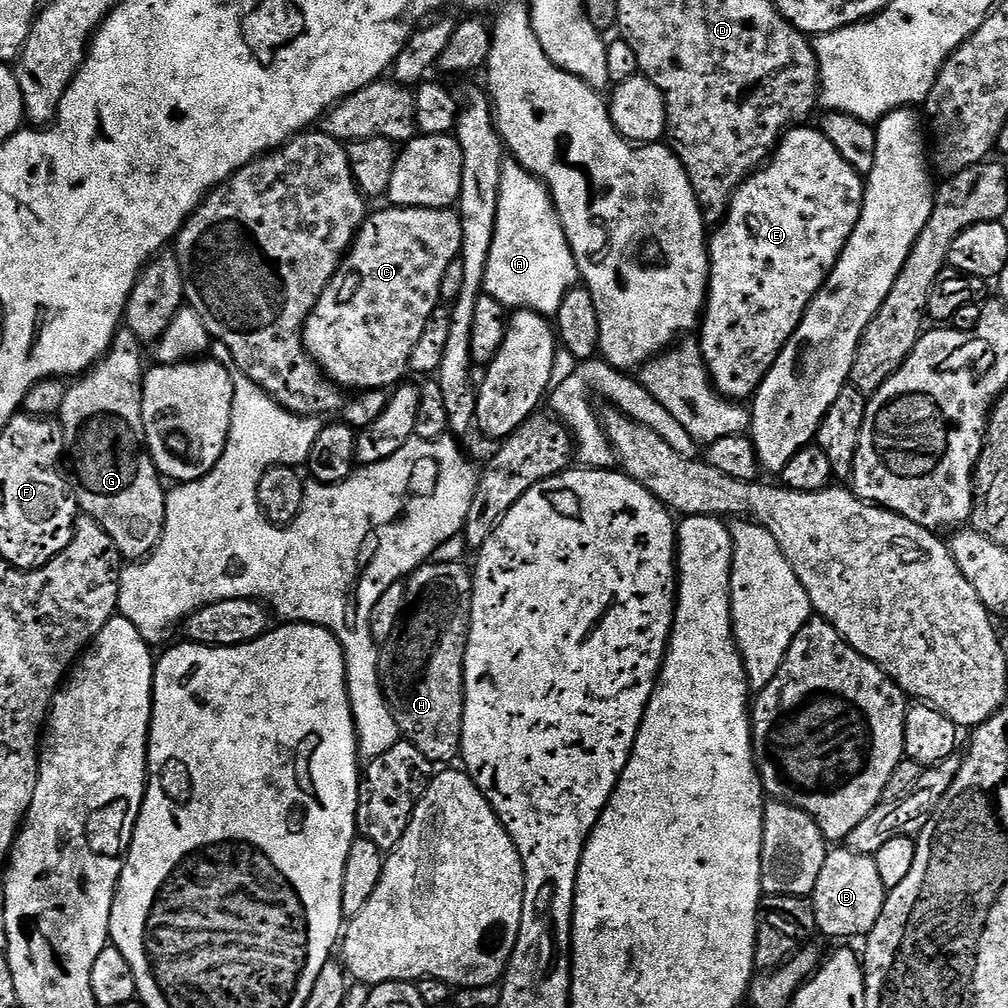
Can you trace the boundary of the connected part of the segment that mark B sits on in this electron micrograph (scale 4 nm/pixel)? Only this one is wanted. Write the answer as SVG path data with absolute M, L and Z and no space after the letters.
M847 846L833 847L810 897L812 909L816 911L816 927L828 936L867 937L882 914L885 895L875 856L851 852Z

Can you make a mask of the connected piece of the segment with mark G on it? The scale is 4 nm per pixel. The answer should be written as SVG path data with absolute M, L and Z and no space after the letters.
M127 326L121 327L107 354L69 387L58 417L60 429L64 431L66 468L79 511L100 523L102 530L114 538L114 546L118 546L121 557L128 562L143 560L160 545L166 518L166 488L160 485L162 477L154 466L142 422L144 351L146 348L141 340Z

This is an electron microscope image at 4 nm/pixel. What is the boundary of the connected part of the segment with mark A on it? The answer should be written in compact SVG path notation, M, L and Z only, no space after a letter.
M515 162L505 163L500 183L498 218L494 230L494 246L490 246L490 262L486 262L486 278L483 291L498 298L509 310L527 310L540 316L554 318L562 306L562 298L577 287L580 271L576 269L576 259L570 242L562 230L562 222L552 204L552 195L543 180L528 172Z

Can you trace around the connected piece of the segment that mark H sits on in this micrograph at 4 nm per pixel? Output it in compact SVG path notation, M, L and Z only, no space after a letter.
M429 562L421 564L419 568L412 571L412 575L407 577L406 587L408 589L408 606L404 609L404 619L394 630L391 638L381 647L380 650L380 685L384 687L384 697L388 699L388 705L392 708L394 718L400 727L401 737L409 740L426 758L433 762L439 760L452 760L460 756L460 743L462 742L462 722L464 721L464 659L466 658L466 646L468 645L468 635L470 634L470 614L472 613L472 577L473 573L464 569L463 563L451 564L442 562L437 564Z

